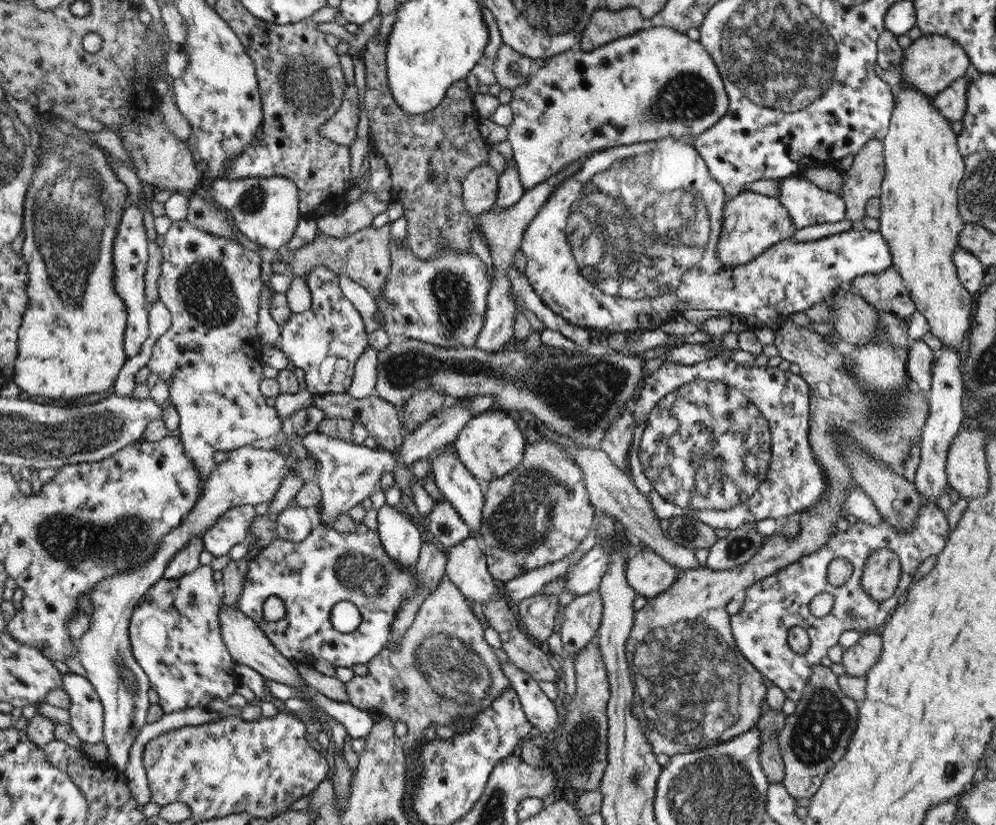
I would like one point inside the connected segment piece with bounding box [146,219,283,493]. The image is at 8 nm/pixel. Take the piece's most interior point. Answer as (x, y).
(211, 285)

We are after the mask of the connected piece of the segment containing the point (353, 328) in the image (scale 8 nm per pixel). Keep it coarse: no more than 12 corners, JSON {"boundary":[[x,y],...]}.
{"boundary":[[332,269],[278,347],[312,395],[347,393],[369,346]]}

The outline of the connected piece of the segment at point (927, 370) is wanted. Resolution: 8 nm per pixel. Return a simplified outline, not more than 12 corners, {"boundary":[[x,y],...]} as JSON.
{"boundary":[[911,342],[906,362],[910,382],[928,394],[932,388],[932,350]]}

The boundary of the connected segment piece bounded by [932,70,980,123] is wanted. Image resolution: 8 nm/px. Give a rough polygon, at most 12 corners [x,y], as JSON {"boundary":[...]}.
{"boundary":[[968,70],[933,97],[951,123],[962,121],[966,90],[978,71]]}

